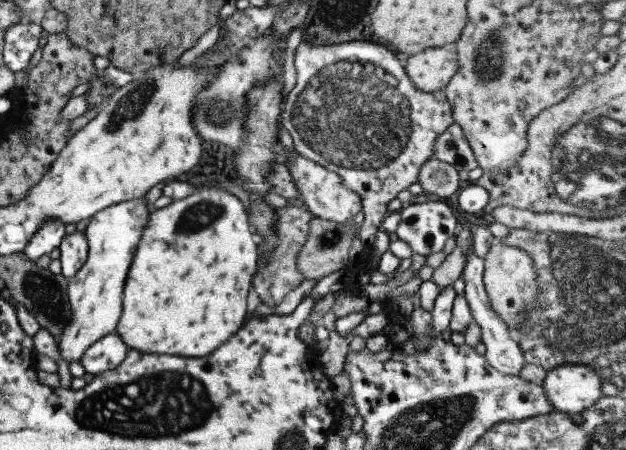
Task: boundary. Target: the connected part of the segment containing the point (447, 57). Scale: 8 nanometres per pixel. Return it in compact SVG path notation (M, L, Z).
M426 48L409 55L404 66L412 84L424 92L442 90L457 71L457 54L446 48Z

